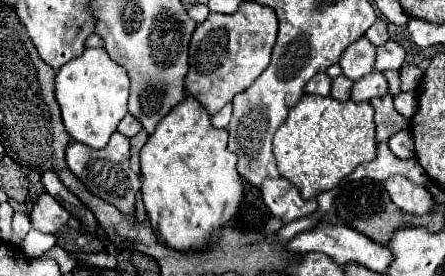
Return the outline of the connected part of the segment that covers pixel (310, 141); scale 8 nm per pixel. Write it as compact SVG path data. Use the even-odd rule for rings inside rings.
M305 93L275 133L273 153L281 177L289 179L303 199L313 199L323 191L331 191L339 187L355 167L373 161L377 155L373 107L371 103L337 101L333 97Z

